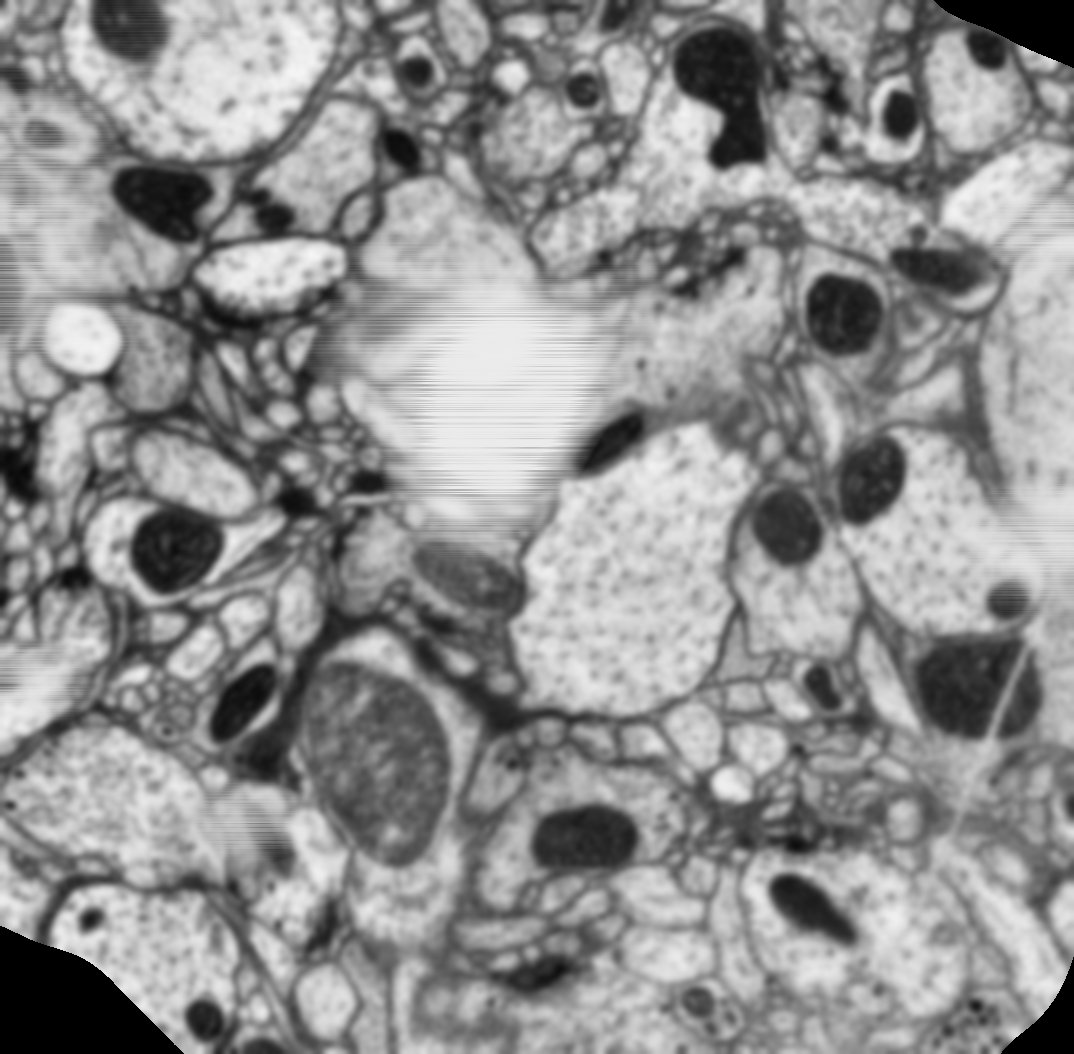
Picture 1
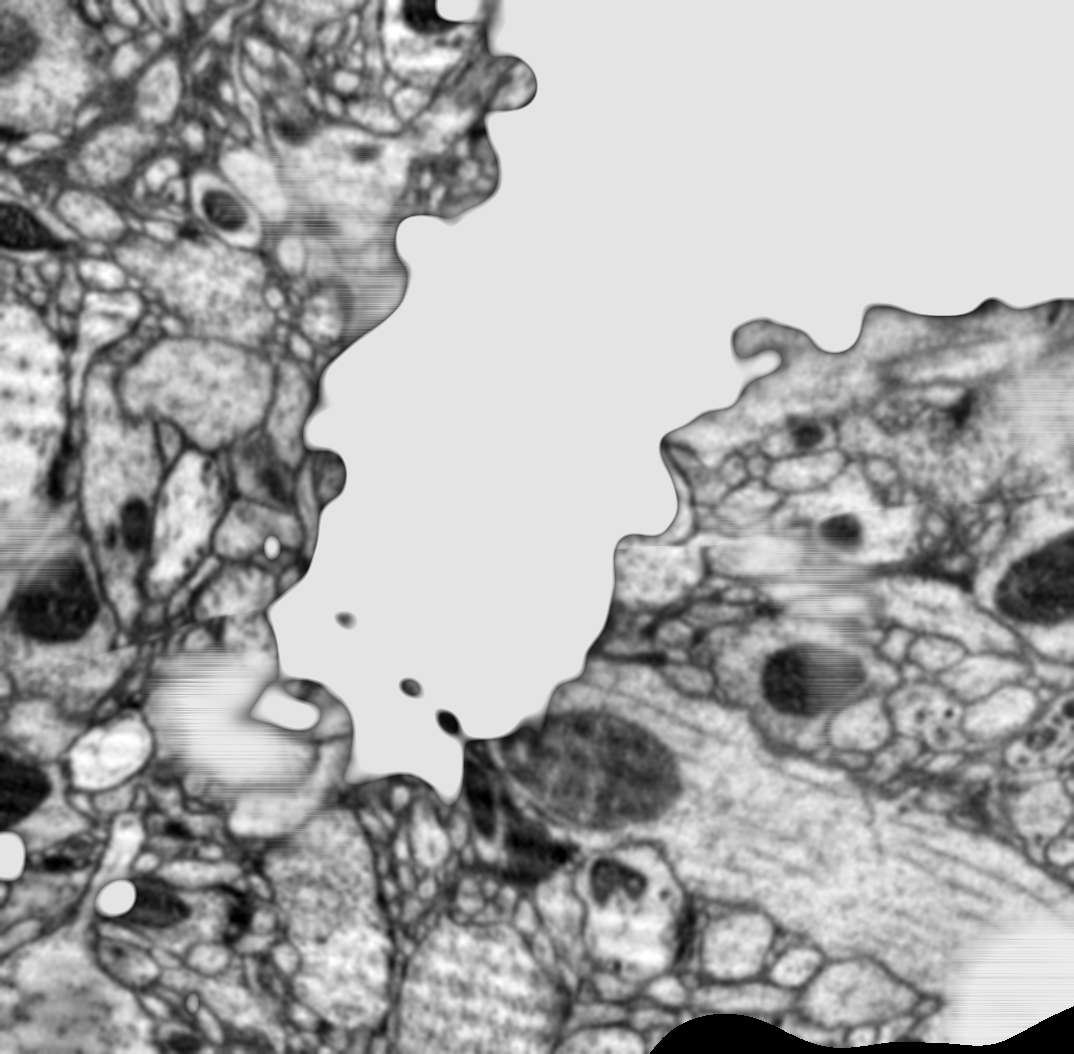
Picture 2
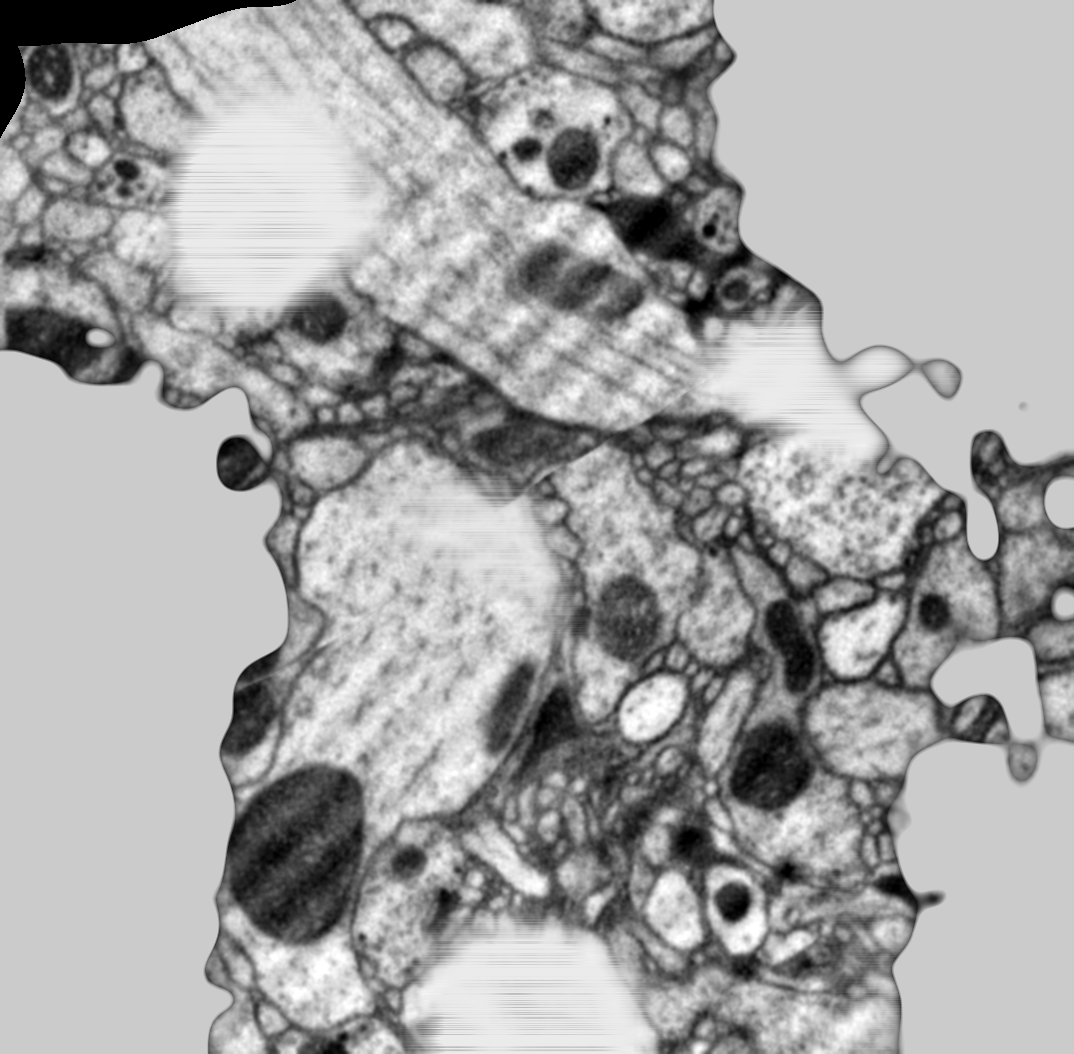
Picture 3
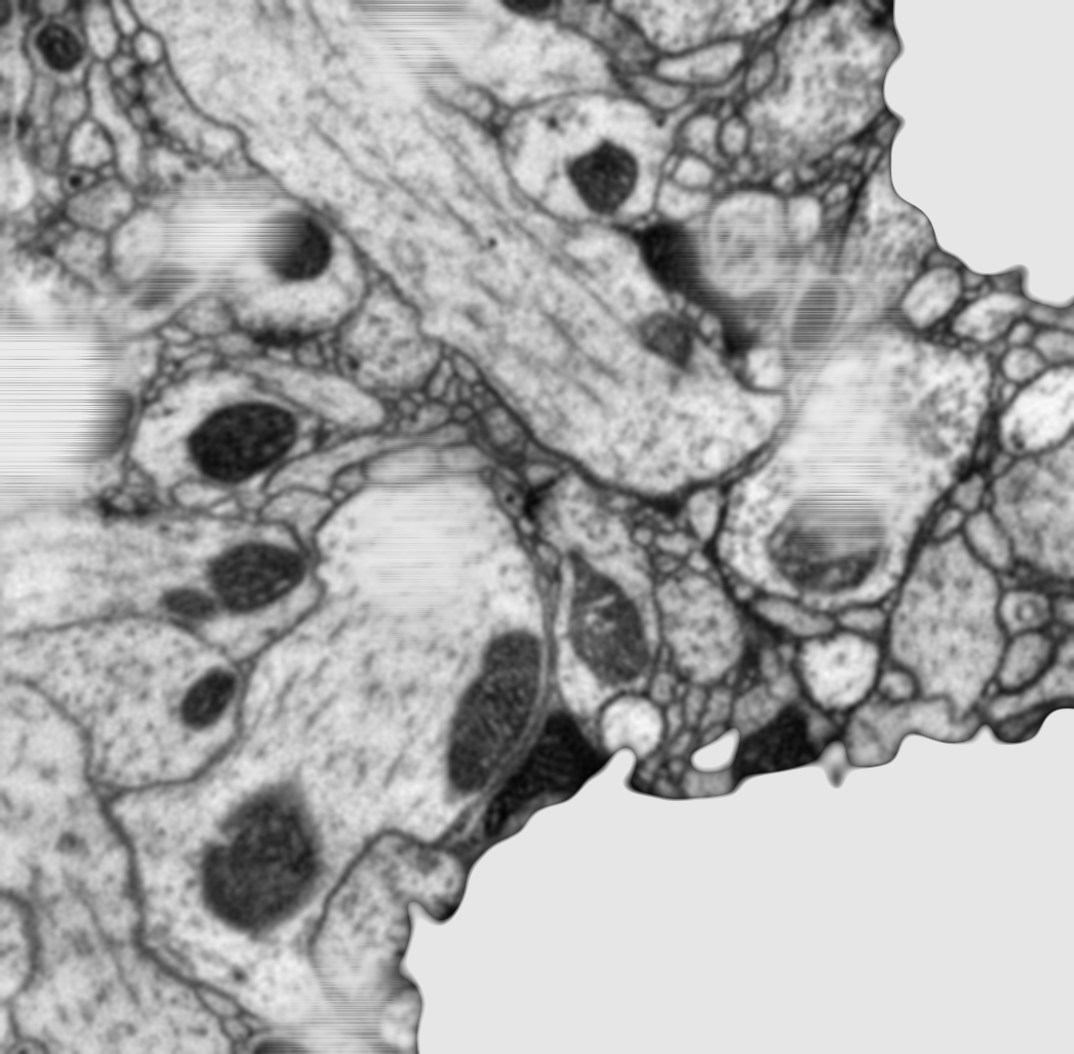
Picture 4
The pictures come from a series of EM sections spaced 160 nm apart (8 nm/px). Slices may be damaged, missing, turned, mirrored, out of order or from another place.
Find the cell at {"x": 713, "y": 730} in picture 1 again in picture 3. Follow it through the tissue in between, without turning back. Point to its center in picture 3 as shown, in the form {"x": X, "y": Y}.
{"x": 327, "y": 463}

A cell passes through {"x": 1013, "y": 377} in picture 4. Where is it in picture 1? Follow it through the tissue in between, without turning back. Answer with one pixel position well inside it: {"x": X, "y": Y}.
{"x": 35, "y": 376}

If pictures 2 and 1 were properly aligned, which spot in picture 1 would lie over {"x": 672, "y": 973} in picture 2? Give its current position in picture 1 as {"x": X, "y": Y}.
{"x": 287, "y": 961}

